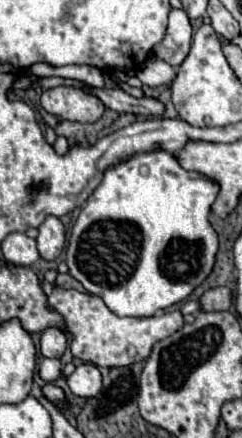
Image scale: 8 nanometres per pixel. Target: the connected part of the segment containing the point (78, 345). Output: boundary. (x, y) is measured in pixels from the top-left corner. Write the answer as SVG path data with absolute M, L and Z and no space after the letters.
M54 287L52 293L48 295L48 307L62 315L64 329L72 335L72 343L70 343L72 355L96 367L128 367L132 363L144 361L150 355L152 345L156 341L176 333L182 327L180 311L152 315L144 319L118 317L104 305L100 297L80 293L74 289Z

